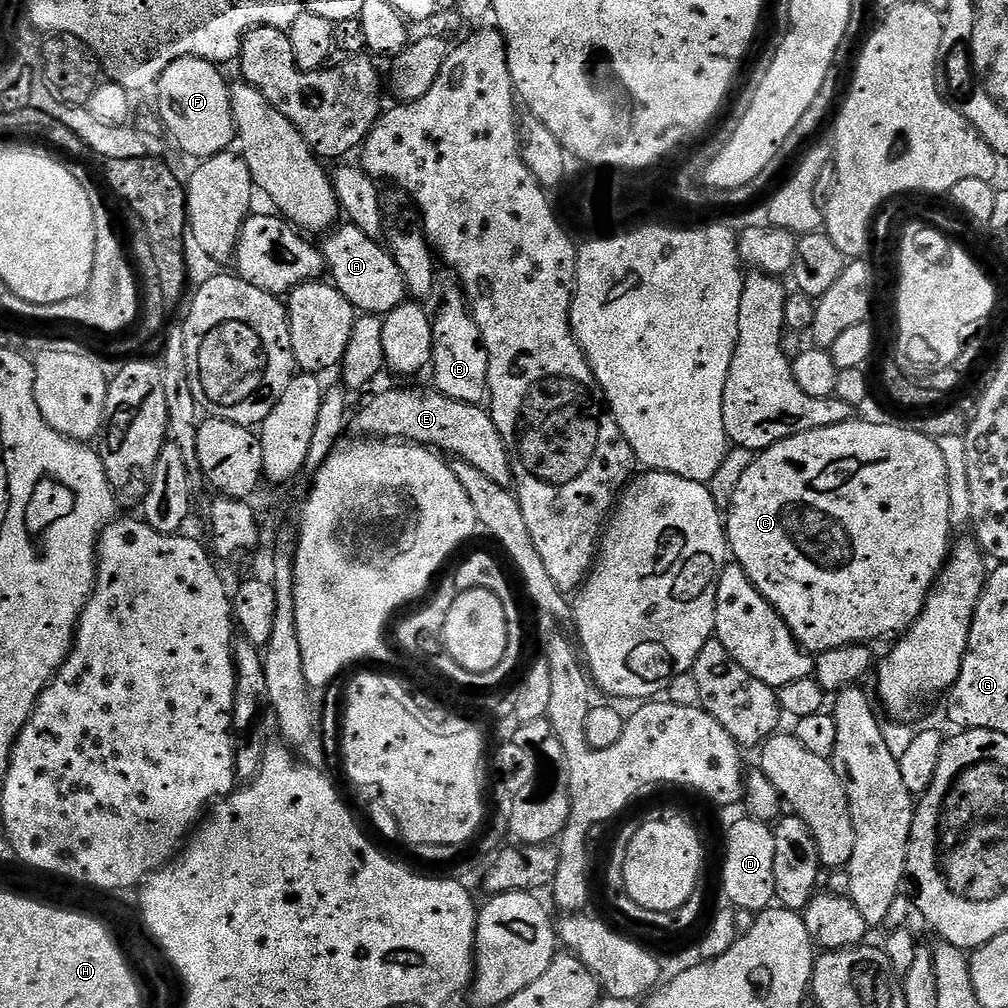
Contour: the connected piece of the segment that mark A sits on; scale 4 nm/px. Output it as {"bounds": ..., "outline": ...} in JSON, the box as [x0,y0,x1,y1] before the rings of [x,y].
{"bounds":[322,222,406,318],"outline":[[[344,222],[333,227],[323,240],[322,253],[327,275],[353,308],[361,313],[383,318],[405,302],[406,289],[402,274],[394,262],[391,251],[387,247],[384,249],[379,244],[379,239],[362,234],[362,230]]]}

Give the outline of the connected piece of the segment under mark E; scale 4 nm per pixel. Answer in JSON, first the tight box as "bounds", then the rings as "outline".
{"bounds":[356,388,513,486],"outline":[[[392,388],[368,400],[356,412],[356,428],[361,437],[375,438],[380,442],[407,442],[431,446],[448,458],[470,462],[474,470],[482,470],[486,478],[505,486],[513,483],[512,465],[508,448],[498,426],[494,426],[492,413],[480,404],[454,402],[441,392],[418,392],[412,388]]]}

